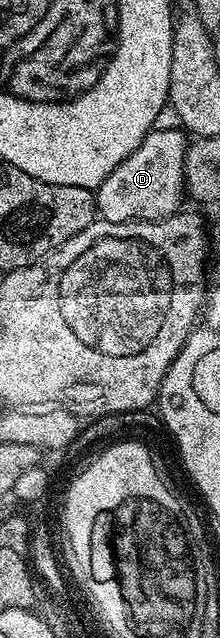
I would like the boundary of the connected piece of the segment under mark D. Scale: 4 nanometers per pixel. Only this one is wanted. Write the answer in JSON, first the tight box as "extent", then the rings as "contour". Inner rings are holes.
{"extent":[95,128,189,222],"contour":[[[180,128],[153,130],[95,189],[99,219],[110,222],[131,220],[165,220],[181,211],[180,199],[185,199],[184,155],[189,141]]]}

